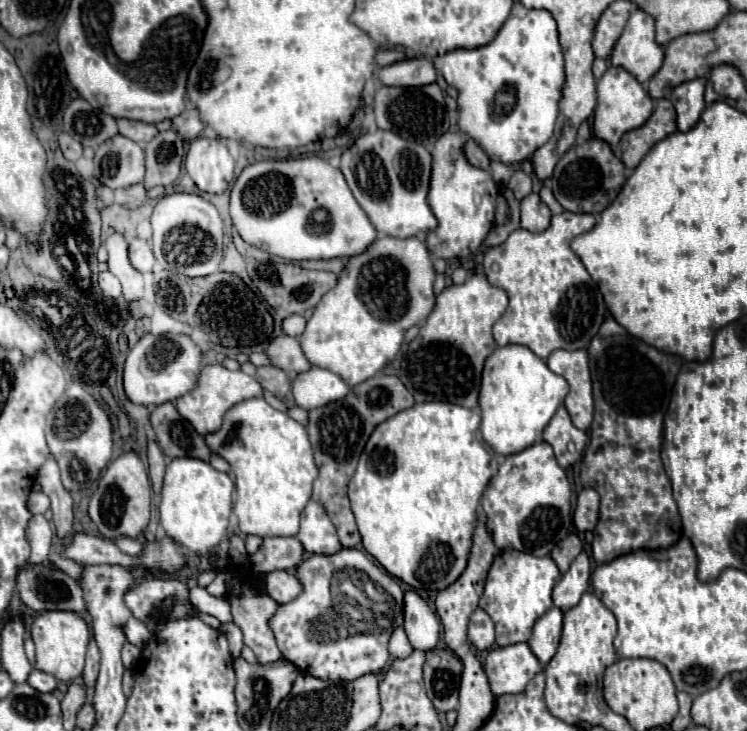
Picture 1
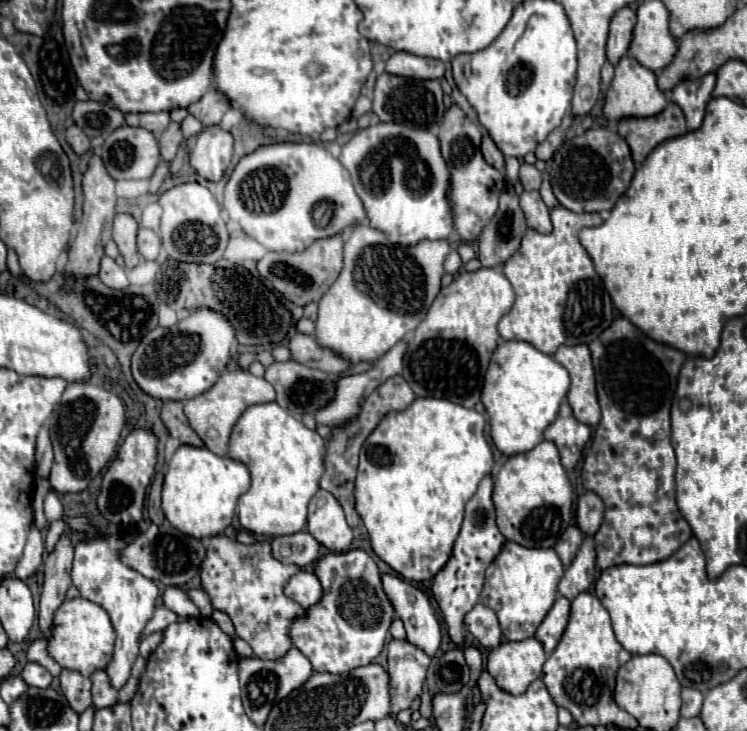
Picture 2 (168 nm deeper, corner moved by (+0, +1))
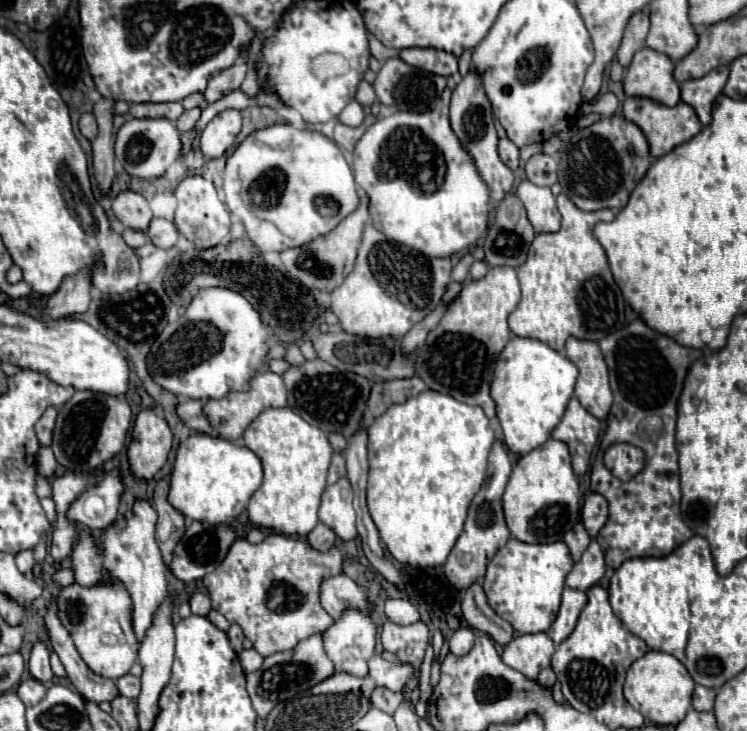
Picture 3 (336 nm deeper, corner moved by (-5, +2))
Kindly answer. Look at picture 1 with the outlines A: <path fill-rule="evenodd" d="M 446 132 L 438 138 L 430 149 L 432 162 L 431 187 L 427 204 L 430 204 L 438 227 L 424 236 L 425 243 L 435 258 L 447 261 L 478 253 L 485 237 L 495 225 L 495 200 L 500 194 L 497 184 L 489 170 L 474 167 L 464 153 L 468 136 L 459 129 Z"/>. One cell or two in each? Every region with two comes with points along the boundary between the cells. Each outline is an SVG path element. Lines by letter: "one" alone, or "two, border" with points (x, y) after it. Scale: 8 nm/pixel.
A: one

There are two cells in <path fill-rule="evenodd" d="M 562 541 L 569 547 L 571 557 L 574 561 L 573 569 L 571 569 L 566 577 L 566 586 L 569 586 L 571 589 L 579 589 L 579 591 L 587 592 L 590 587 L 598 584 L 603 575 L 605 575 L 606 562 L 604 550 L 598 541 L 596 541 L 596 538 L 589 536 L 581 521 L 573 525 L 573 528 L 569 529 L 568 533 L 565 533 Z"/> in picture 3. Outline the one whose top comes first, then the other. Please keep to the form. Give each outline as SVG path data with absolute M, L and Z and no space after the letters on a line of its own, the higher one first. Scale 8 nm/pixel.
M581 521L573 525L573 528L569 529L568 533L565 533L562 541L569 547L574 562L581 560L581 556L589 546L591 538Z
M591 538L580 561L574 562L573 569L566 577L566 586L586 591L594 587L605 575L605 553L596 538Z

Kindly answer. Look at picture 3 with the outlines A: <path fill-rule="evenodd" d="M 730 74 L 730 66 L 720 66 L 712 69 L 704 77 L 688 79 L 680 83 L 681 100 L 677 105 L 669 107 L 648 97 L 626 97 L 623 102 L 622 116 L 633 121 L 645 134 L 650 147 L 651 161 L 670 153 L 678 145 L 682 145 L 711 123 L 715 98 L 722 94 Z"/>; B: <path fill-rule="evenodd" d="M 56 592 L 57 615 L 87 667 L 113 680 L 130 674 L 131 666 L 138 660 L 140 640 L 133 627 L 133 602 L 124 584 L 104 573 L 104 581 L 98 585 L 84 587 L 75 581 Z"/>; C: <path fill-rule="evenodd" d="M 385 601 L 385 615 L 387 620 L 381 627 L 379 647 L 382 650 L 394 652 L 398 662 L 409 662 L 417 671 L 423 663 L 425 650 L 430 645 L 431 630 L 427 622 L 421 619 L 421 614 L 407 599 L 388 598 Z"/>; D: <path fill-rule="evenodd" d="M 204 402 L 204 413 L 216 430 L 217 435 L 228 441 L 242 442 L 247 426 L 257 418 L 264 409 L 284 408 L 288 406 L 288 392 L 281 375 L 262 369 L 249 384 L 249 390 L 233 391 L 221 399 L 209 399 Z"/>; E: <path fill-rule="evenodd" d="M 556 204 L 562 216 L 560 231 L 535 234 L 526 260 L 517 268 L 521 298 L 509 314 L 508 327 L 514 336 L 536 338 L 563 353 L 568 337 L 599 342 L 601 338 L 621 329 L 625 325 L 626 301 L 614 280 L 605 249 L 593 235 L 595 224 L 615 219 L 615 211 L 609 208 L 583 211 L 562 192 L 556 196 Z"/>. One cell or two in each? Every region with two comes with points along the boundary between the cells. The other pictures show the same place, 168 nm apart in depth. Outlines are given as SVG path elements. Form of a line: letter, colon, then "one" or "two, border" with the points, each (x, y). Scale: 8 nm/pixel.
A: two, border (681, 100), (693, 109), (698, 120), (704, 125)
B: one
C: two, border (387, 618), (399, 624), (410, 624), (421, 619)
D: one
E: one

